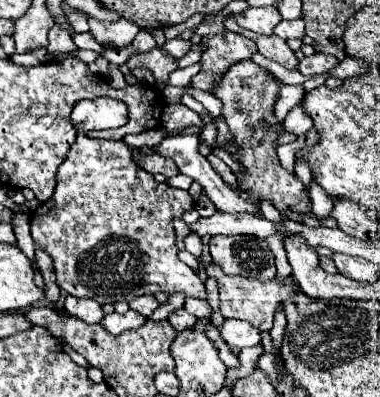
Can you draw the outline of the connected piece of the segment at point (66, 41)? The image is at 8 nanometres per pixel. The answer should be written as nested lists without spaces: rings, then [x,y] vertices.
[[[54,24],[54,28],[48,32],[48,46],[46,50],[51,54],[56,54],[56,56],[58,56],[58,54],[68,56],[68,54],[74,54],[78,48],[76,48],[76,44],[72,42],[72,38],[68,36],[68,32],[56,28],[56,24]]]

